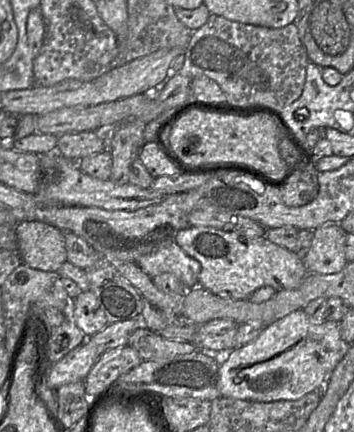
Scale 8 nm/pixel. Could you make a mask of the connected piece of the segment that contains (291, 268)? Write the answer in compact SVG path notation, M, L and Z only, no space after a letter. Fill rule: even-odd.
M190 226L174 235L176 244L190 257L200 263L199 286L209 292L232 300L247 300L257 289L270 286L276 291L298 287L309 273L300 254L270 242L266 237L250 237L231 230L210 226Z

